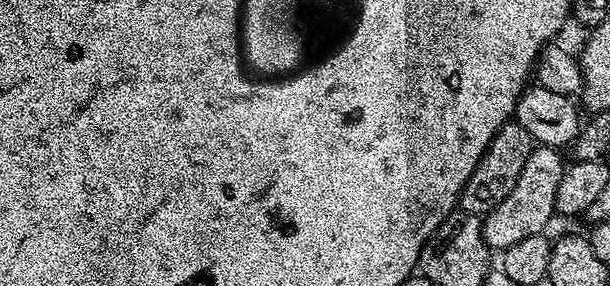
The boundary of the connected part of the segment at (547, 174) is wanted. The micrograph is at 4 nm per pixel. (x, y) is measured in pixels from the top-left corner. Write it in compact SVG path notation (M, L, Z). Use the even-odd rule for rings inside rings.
M537 145L532 155L526 160L526 168L522 168L522 176L510 191L510 196L498 204L490 213L483 215L484 242L489 251L503 252L510 244L518 244L518 240L526 240L526 236L544 234L548 221L556 214L556 197L558 183L564 175L565 159L560 159L561 151L555 146Z

